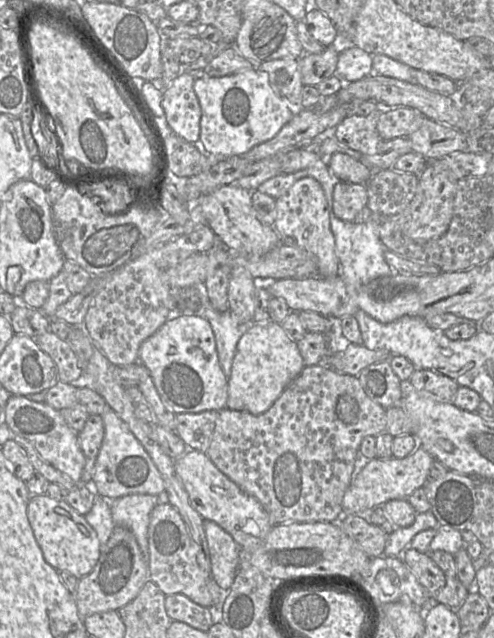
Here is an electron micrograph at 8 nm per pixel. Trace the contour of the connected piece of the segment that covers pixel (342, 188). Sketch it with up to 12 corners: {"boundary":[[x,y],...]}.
{"boundary":[[337,181],[333,212],[354,222],[367,206],[366,184]]}

